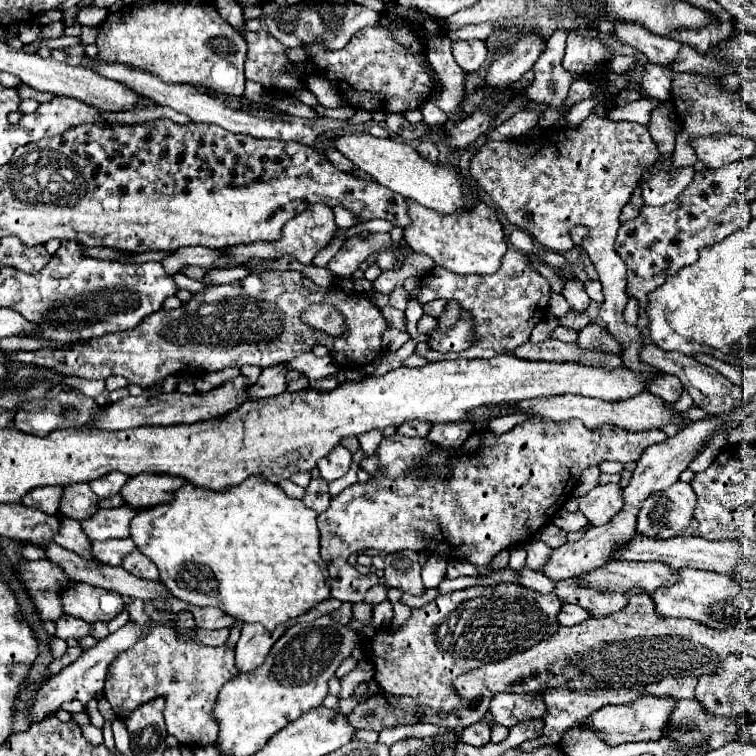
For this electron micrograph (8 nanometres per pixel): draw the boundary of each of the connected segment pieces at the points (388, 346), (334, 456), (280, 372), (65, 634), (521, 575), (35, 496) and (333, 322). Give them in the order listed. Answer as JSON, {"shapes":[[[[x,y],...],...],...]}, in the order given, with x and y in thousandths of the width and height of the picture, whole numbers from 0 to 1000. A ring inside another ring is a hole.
{"shapes":[[[[513,435],[505,444],[505,459],[511,468],[525,464],[542,450],[538,439],[529,439],[525,435]]],[[[447,587],[444,593],[439,593],[439,598],[434,603],[421,608],[421,619],[423,619],[426,632],[431,638],[439,638],[439,635],[444,635],[444,632],[450,632],[450,630],[455,630],[460,624],[463,611],[466,611],[463,595],[458,595],[455,590]]],[[[376,481],[360,484],[347,489],[341,508],[331,513],[331,521],[325,521],[325,529],[347,529],[347,526],[360,526],[365,521],[373,521],[378,513],[378,487]]],[[[82,812],[77,820],[71,820],[71,825],[74,825],[74,841],[82,847],[116,841],[116,831],[122,831],[116,823],[106,817],[95,817],[90,812]]],[[[690,751],[690,754],[683,754],[685,759],[685,770],[696,778],[704,778],[704,780],[712,780],[712,783],[730,783],[735,770],[725,767],[722,762],[717,762],[714,757],[706,757],[701,751]]],[[[45,646],[42,651],[26,659],[26,667],[56,675],[61,680],[74,680],[79,656],[82,656],[82,646]]],[[[413,402],[399,413],[397,421],[410,434],[426,437],[434,444],[452,444],[460,434],[452,413],[439,402]]]]}

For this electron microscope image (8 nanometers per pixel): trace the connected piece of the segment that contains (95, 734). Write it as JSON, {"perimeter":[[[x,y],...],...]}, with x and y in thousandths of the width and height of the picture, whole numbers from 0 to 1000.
{"perimeter":[[[111,958],[106,960],[110,974],[122,984],[131,985],[136,983],[136,971],[132,963],[122,958]]]}

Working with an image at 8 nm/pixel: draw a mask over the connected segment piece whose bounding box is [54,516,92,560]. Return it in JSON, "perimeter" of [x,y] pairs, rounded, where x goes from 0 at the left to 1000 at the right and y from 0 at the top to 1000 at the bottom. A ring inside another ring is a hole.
{"perimeter":[[[82,685],[79,688],[79,701],[74,704],[74,712],[71,712],[74,720],[90,725],[90,728],[98,728],[101,733],[111,735],[111,738],[122,738],[119,733],[119,714],[116,709],[111,709],[108,698],[106,698],[106,690],[98,688],[98,685]]]}

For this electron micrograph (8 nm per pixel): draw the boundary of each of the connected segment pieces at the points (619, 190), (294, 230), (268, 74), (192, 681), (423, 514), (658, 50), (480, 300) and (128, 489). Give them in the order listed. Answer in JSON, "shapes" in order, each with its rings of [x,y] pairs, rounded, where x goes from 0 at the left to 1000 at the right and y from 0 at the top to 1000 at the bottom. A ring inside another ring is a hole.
{"shapes":[[[[780,151],[765,169],[722,177],[720,190],[714,183],[693,188],[690,193],[646,185],[622,212],[622,230],[664,275],[675,296],[690,302],[712,323],[730,333],[746,336],[757,331],[754,302],[765,296],[778,302],[770,325],[791,360],[802,394],[794,405],[794,421],[823,452],[823,479],[841,492],[860,495],[862,500],[857,503],[857,519],[889,534],[899,526],[905,513],[894,497],[862,489],[862,484],[844,474],[852,450],[841,431],[831,431],[823,423],[823,410],[831,399],[825,381],[828,349],[810,328],[820,302],[820,278],[831,270],[841,249],[841,217],[860,217],[862,212],[868,212],[868,190],[854,167],[841,161],[807,161]]],[[[419,269],[418,272],[407,272],[402,280],[397,280],[394,286],[389,286],[386,291],[381,291],[373,302],[373,310],[368,317],[362,320],[333,320],[333,323],[317,323],[317,325],[307,325],[302,328],[302,333],[296,333],[299,339],[286,344],[278,354],[267,354],[267,352],[243,352],[238,360],[249,368],[257,368],[257,370],[267,370],[272,365],[275,357],[280,354],[288,354],[288,357],[296,357],[296,354],[310,354],[315,349],[323,349],[333,341],[339,344],[365,344],[376,336],[386,336],[397,349],[413,349],[413,341],[437,323],[437,317],[442,315],[447,299],[442,294],[442,280],[439,275],[434,275],[431,270]]],[[[325,40],[328,74],[325,74],[325,106],[344,108],[349,116],[402,116],[392,98],[378,98],[384,79],[378,77],[378,63],[360,50],[352,40],[331,42]]],[[[172,794],[167,799],[167,810],[172,820],[180,820],[183,828],[190,828],[190,841],[185,847],[159,862],[146,878],[140,889],[140,902],[138,902],[138,923],[146,929],[148,939],[159,952],[169,950],[177,937],[183,937],[188,929],[198,929],[204,923],[217,923],[220,937],[217,937],[217,952],[220,952],[220,966],[222,971],[233,974],[233,979],[241,987],[265,987],[265,984],[283,984],[286,981],[286,955],[280,952],[280,937],[286,929],[286,921],[291,910],[315,894],[312,876],[310,876],[310,854],[294,854],[294,857],[280,857],[270,854],[259,847],[238,847],[238,836],[251,836],[259,831],[257,815],[249,807],[241,810],[220,810],[206,804],[201,796],[190,794]]],[[[698,556],[698,558],[690,558],[685,561],[683,566],[677,566],[675,571],[667,571],[661,577],[653,577],[648,571],[640,571],[640,574],[624,574],[608,593],[595,593],[590,595],[593,603],[595,603],[595,619],[598,619],[598,632],[593,638],[585,638],[579,632],[574,632],[569,624],[566,624],[566,632],[553,632],[550,627],[550,619],[548,614],[550,611],[561,611],[561,601],[566,598],[566,593],[571,590],[566,579],[540,579],[540,577],[529,577],[529,574],[519,574],[519,577],[508,577],[503,593],[500,593],[500,603],[503,603],[503,614],[508,614],[508,630],[497,630],[492,635],[487,635],[484,640],[468,640],[463,646],[458,646],[455,651],[450,651],[447,656],[439,659],[437,664],[437,672],[431,677],[426,677],[421,683],[421,698],[423,698],[423,733],[426,733],[426,739],[433,746],[434,754],[437,754],[437,786],[439,791],[450,794],[450,796],[479,796],[481,786],[495,775],[500,772],[500,765],[497,762],[476,762],[476,757],[468,751],[468,749],[459,746],[460,738],[466,733],[471,733],[474,728],[481,728],[481,725],[497,725],[497,728],[566,728],[566,730],[574,730],[574,733],[585,733],[595,741],[619,741],[622,746],[643,746],[648,738],[653,738],[659,730],[664,730],[667,725],[675,725],[675,722],[688,722],[688,720],[696,720],[717,696],[722,696],[730,683],[749,667],[749,661],[757,656],[757,648],[762,643],[762,638],[767,635],[767,627],[772,619],[778,616],[788,616],[799,608],[815,608],[815,611],[844,611],[849,598],[873,585],[873,582],[881,582],[881,574],[876,569],[857,569],[857,571],[825,571],[823,566],[812,566],[810,561],[799,561],[788,569],[780,569],[775,566],[767,556],[749,556],[743,561],[738,558],[720,558],[720,556]]],[[[815,26],[815,48],[823,58],[831,58],[841,66],[847,66],[857,82],[865,85],[886,85],[897,66],[899,58],[894,58],[886,50],[878,48],[868,48],[862,42],[857,42],[854,37],[849,37],[849,32],[841,29],[828,29],[828,26]]],[[[672,328],[672,333],[664,339],[659,360],[648,365],[614,365],[593,360],[590,354],[582,352],[563,360],[556,370],[553,399],[563,402],[577,394],[587,394],[587,397],[606,397],[612,407],[619,407],[619,413],[630,418],[630,439],[635,439],[635,450],[627,455],[627,460],[602,467],[602,472],[595,475],[606,472],[643,475],[661,466],[680,463],[683,458],[701,450],[704,434],[722,415],[728,386],[730,386],[728,373],[701,354],[698,339],[680,328]]],[[[190,624],[185,630],[169,632],[169,638],[161,643],[159,656],[169,672],[193,672],[204,667],[225,664],[230,651],[243,640],[246,635],[238,630],[222,630],[222,627],[201,627]]]]}

